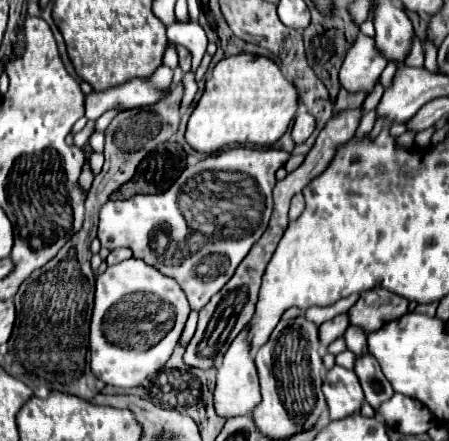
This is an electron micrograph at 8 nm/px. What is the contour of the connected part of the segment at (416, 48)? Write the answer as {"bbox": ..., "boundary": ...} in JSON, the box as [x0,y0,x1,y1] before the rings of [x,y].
{"bbox":[404,36,424,66],"boundary":[[[412,36],[412,50],[408,52],[408,60],[404,60],[406,66],[422,66],[424,64],[424,50],[418,36]]]}

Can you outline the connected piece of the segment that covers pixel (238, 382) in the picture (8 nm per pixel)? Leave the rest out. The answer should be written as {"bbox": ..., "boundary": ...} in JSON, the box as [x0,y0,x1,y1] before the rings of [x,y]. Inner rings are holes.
{"bbox":[214,328,260,418],"boundary":[[[248,328],[232,340],[228,352],[224,354],[224,362],[220,364],[216,372],[216,390],[214,390],[214,406],[216,412],[224,418],[230,416],[242,416],[242,414],[252,414],[254,406],[260,402],[260,388],[258,388],[258,372],[256,364],[252,358],[252,348],[248,348]]]}

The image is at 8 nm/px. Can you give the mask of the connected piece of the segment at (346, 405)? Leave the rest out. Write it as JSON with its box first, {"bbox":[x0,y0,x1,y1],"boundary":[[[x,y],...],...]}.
{"bbox":[324,366,364,420],"boundary":[[[334,366],[332,372],[328,372],[324,382],[324,396],[330,406],[330,420],[340,420],[356,414],[364,402],[356,374],[340,366]]]}

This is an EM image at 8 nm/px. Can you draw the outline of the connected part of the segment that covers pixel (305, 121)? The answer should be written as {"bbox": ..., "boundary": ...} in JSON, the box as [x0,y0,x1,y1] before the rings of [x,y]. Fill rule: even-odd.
{"bbox":[290,112,314,144],"boundary":[[[298,112],[294,118],[294,126],[290,130],[294,144],[306,142],[306,138],[312,134],[312,130],[314,130],[314,118],[308,112]]]}

